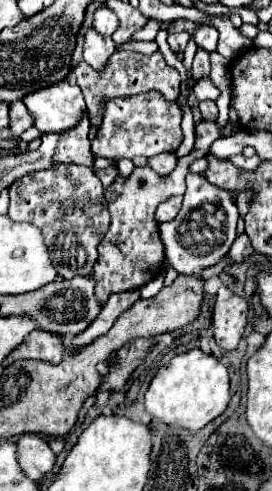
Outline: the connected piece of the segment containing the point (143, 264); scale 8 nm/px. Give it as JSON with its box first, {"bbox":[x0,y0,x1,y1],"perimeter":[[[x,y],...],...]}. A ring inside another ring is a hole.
{"bbox":[91,121,231,305],"perimeter":[[[201,121],[195,127],[195,147],[189,155],[181,157],[181,163],[175,167],[175,171],[167,177],[157,175],[149,165],[135,167],[129,177],[117,175],[113,185],[105,189],[105,199],[109,203],[111,213],[111,225],[97,247],[99,257],[93,267],[91,277],[95,279],[95,297],[101,305],[107,303],[107,299],[113,293],[121,291],[135,291],[155,279],[161,273],[163,267],[163,243],[159,237],[159,223],[155,221],[155,209],[159,203],[167,201],[171,195],[183,195],[185,193],[185,175],[189,163],[193,163],[199,157],[207,155],[207,147],[213,139],[231,135],[231,125],[227,125],[223,131],[217,129],[213,121]]]}

